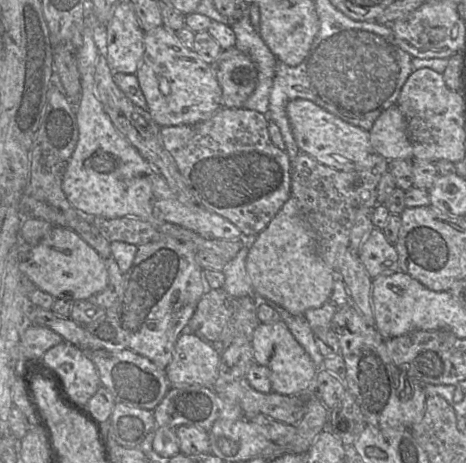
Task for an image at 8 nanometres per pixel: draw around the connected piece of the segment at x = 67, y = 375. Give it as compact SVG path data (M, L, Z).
M62 342L50 348L42 361L61 377L67 394L79 404L86 405L101 387L94 363L75 345Z

